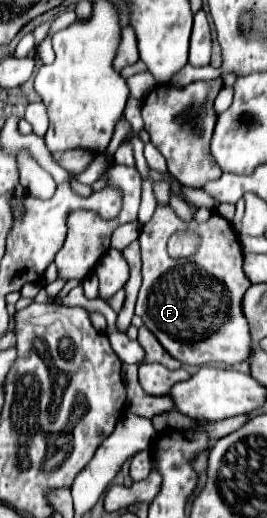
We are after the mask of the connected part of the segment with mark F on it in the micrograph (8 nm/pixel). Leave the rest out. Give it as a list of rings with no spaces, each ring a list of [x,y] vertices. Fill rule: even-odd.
[[[156,206],[154,216],[142,226],[140,232],[140,248],[142,248],[142,288],[138,292],[136,302],[136,316],[144,320],[144,326],[158,338],[158,342],[164,346],[164,350],[180,360],[182,364],[202,366],[202,364],[238,364],[246,362],[250,356],[250,332],[246,318],[242,316],[242,296],[246,288],[250,286],[250,280],[246,278],[242,270],[242,250],[240,240],[230,222],[212,212],[206,222],[196,222],[194,218],[190,222],[176,216],[176,212],[170,206]],[[182,228],[194,228],[196,232],[202,232],[202,248],[188,258],[170,258],[166,252],[166,240],[172,232]]]

